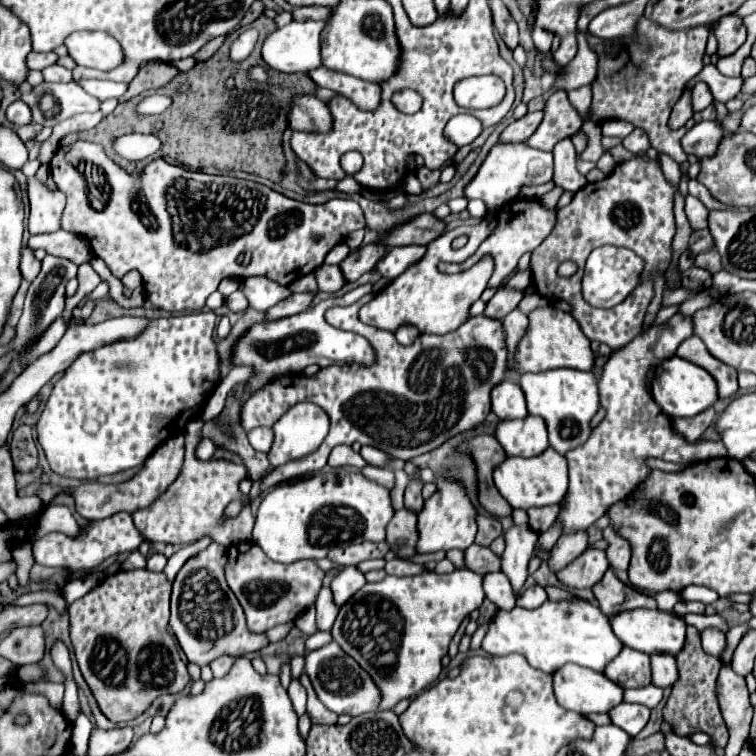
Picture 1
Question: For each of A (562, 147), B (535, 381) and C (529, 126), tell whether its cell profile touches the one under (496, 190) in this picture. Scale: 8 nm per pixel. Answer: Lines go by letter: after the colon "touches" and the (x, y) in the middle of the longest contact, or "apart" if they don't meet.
A: touches (553, 164)
B: apart
C: touches (511, 142)

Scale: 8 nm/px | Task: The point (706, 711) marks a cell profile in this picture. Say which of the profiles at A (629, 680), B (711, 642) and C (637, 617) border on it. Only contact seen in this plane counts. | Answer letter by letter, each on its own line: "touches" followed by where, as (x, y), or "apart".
A: apart
B: touches (706, 651)
C: touches (684, 642)

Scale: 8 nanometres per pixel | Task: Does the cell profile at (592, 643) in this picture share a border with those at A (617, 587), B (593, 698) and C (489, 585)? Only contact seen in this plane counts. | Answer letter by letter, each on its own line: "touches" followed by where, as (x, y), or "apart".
A: touches (600, 610)
B: touches (579, 666)
C: touches (505, 609)

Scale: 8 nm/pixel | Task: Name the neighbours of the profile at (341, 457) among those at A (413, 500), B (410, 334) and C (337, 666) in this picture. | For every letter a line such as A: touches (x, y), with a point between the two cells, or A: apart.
A: apart
B: apart
C: apart

